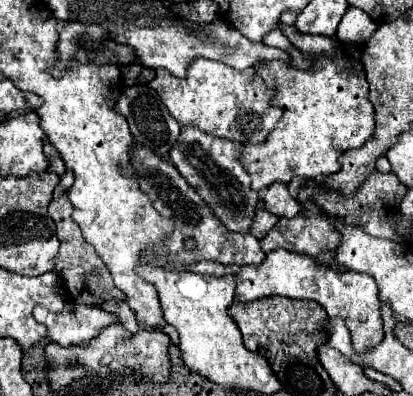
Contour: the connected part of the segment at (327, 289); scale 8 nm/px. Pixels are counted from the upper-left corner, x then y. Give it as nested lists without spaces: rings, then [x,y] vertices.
[[[275,250],[265,256],[259,266],[225,266],[219,262],[199,262],[191,264],[195,274],[203,276],[227,276],[233,274],[237,278],[235,300],[237,302],[253,302],[257,298],[269,296],[287,296],[297,300],[315,300],[319,302],[329,318],[341,318],[351,332],[351,342],[355,352],[363,354],[381,344],[383,340],[383,320],[379,314],[379,296],[377,284],[369,274],[351,272],[351,270],[335,270],[315,264],[315,260],[307,254],[295,254],[287,250]]]

